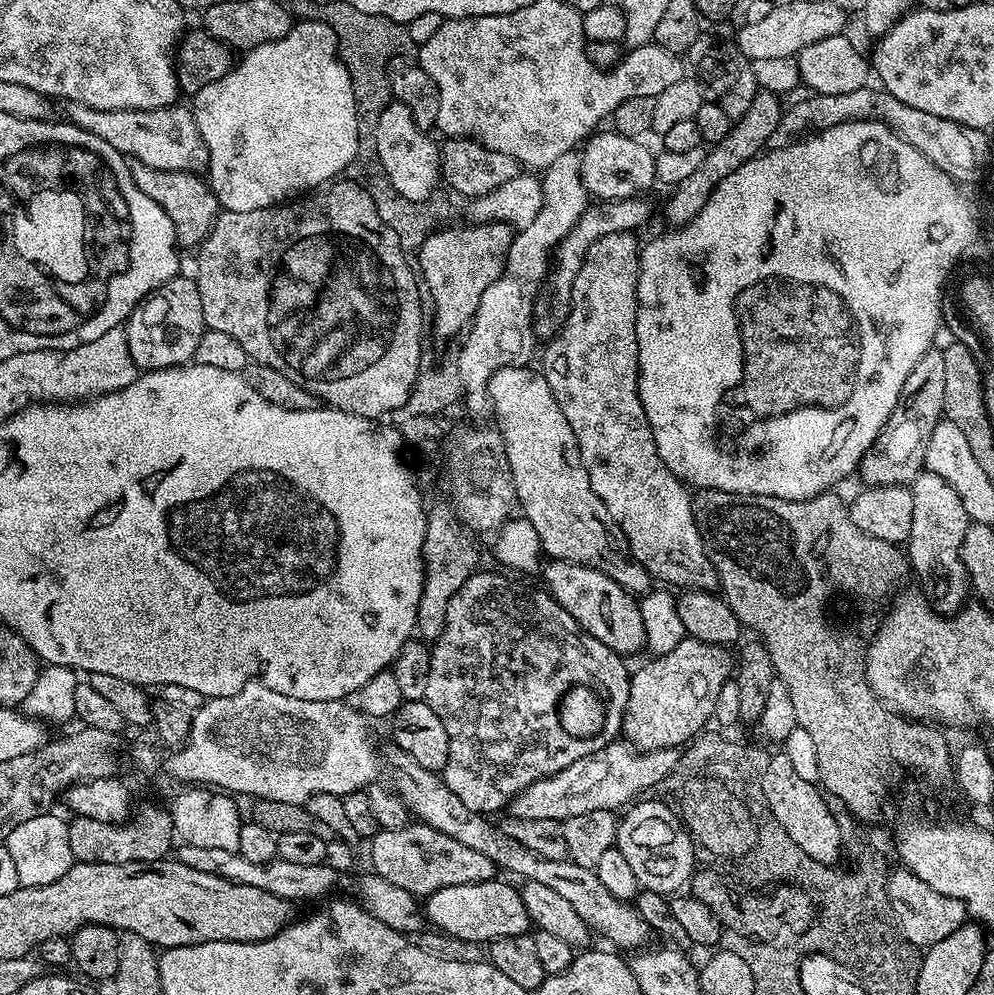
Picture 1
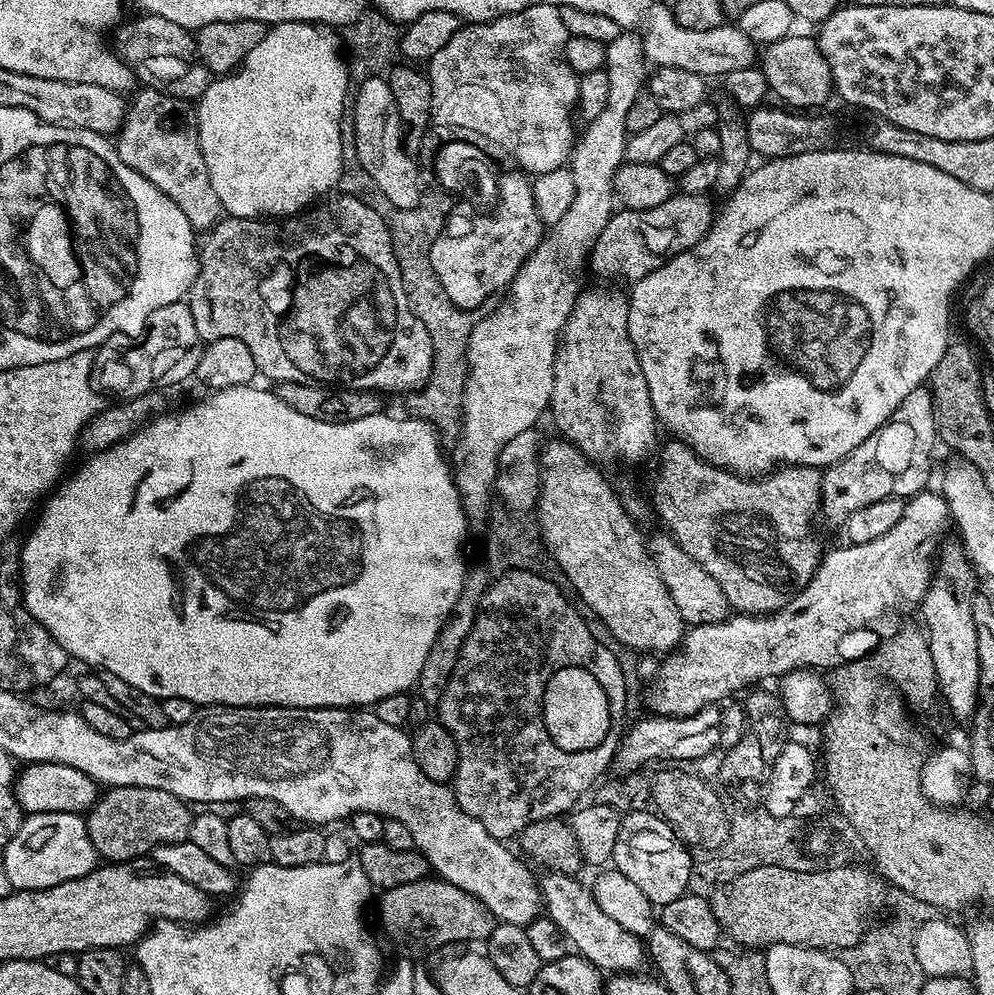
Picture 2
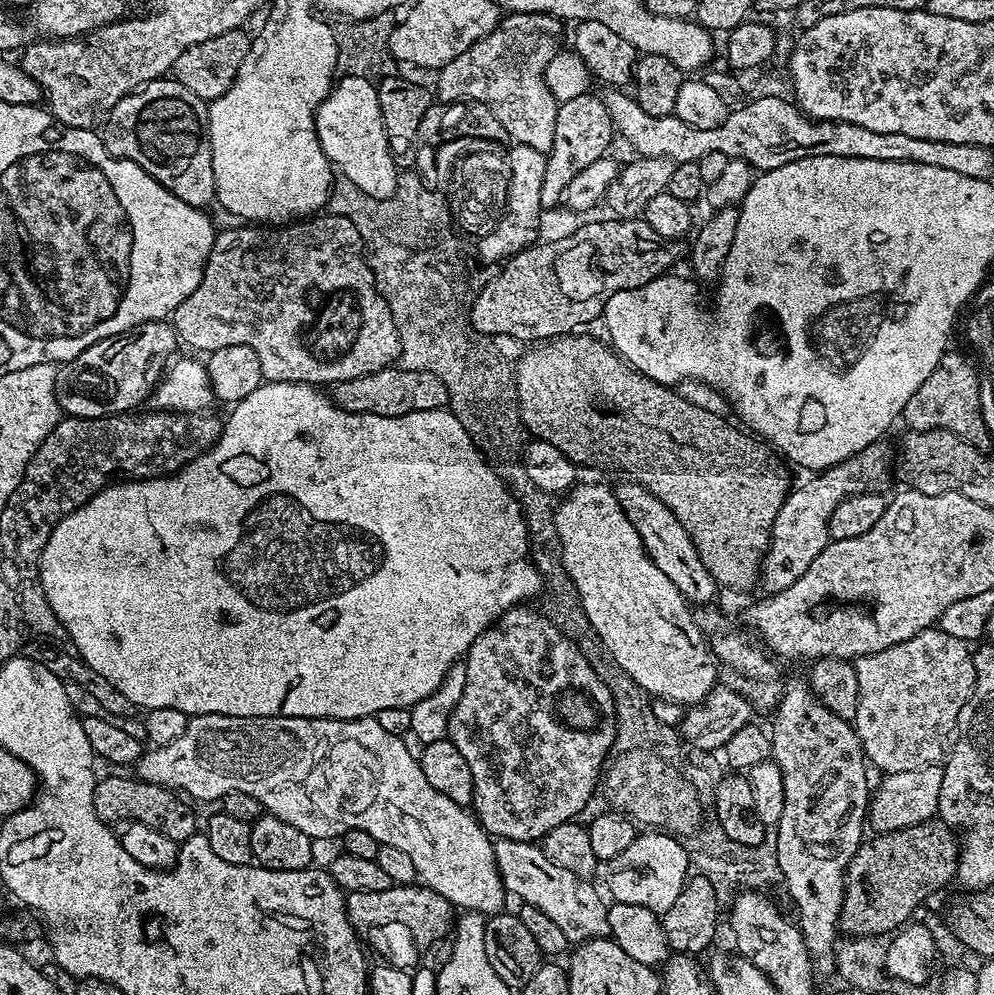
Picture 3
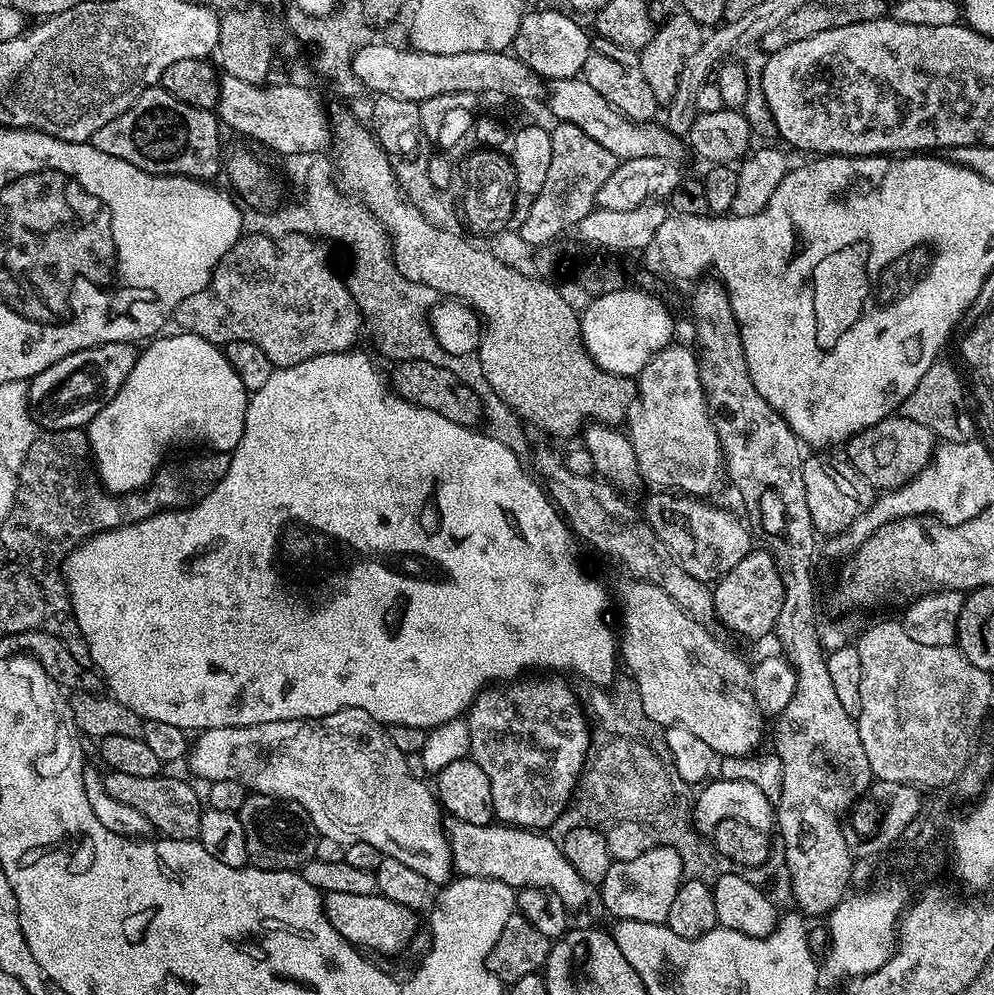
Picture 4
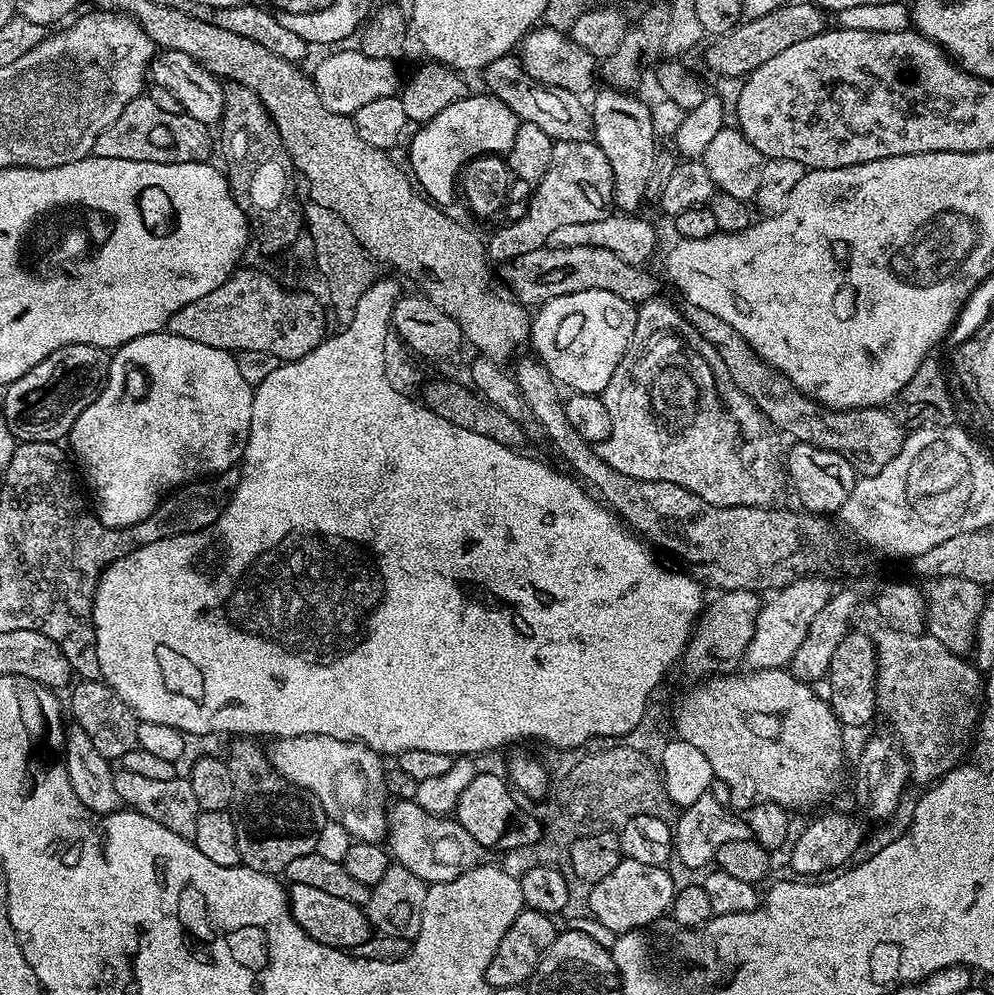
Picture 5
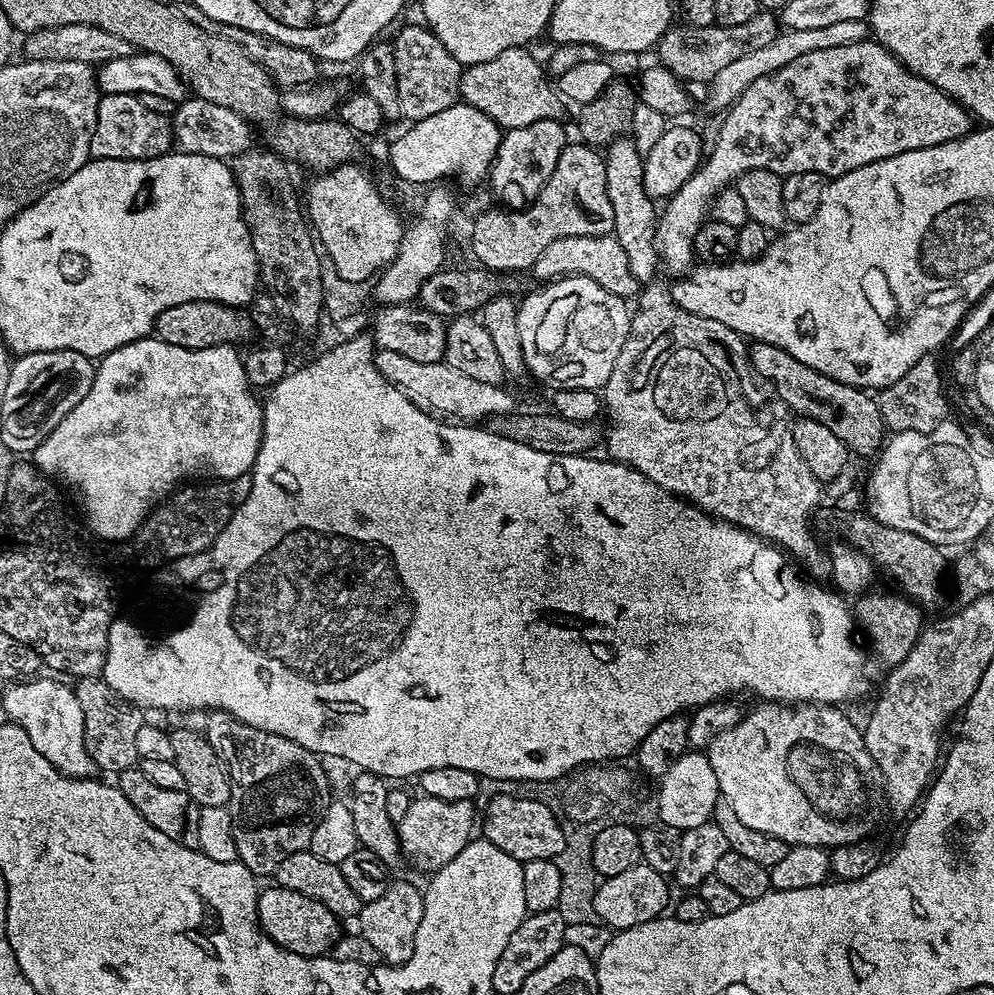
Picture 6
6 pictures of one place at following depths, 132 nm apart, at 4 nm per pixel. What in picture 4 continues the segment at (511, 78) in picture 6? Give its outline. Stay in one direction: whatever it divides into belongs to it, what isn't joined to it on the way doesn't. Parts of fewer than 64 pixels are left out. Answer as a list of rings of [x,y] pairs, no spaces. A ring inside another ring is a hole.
[[[583,78],[551,81],[546,104],[552,107],[553,114],[557,116],[555,119],[559,123],[578,126],[578,130],[590,134],[590,138],[594,138],[600,146],[606,146],[606,150],[610,150],[610,154],[614,154],[617,161],[634,158],[666,158],[675,161],[681,159],[681,141],[663,123],[637,124],[635,120],[627,120]]]

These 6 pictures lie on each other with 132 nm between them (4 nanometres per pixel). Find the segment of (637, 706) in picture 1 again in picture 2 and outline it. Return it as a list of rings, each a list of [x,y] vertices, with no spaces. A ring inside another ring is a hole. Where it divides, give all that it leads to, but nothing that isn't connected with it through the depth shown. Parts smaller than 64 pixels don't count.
[[[925,490],[911,497],[904,505],[898,526],[882,534],[882,538],[874,538],[874,542],[865,544],[848,544],[833,552],[825,551],[810,582],[786,607],[767,614],[732,614],[722,622],[691,625],[684,635],[681,648],[673,651],[665,659],[669,660],[659,665],[659,672],[648,688],[647,711],[658,716],[698,714],[707,708],[723,705],[732,698],[727,696],[740,691],[743,693],[759,685],[756,684],[759,680],[768,680],[771,676],[779,678],[796,668],[831,670],[841,663],[840,643],[851,632],[860,632],[871,624],[888,628],[895,622],[896,612],[902,611],[907,604],[919,605],[933,577],[933,573],[928,572],[924,547],[950,522],[948,503],[939,491],[932,491]]]

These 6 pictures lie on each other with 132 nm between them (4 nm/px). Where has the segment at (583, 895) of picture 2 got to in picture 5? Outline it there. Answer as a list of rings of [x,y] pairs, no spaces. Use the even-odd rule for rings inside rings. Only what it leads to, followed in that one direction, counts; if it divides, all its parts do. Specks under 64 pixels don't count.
[[[397,799],[387,813],[386,846],[391,857],[395,863],[404,865],[412,874],[417,874],[425,884],[450,882],[466,870],[485,863],[486,849],[474,842],[473,836],[462,830],[460,823],[451,815],[435,816],[432,812],[422,810],[415,799]]]

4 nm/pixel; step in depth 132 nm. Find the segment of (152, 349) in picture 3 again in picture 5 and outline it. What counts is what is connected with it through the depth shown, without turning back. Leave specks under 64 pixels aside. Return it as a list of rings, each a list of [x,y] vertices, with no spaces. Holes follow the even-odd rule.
[[[71,344],[54,350],[34,370],[22,374],[4,392],[3,427],[17,441],[60,442],[67,437],[74,426],[78,414],[98,398],[98,394],[108,381],[108,367],[111,355],[103,348],[89,344]]]

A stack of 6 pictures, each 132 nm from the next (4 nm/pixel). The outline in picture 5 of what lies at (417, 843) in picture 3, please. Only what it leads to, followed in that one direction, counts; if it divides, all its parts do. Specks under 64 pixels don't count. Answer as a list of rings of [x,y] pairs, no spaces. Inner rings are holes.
[[[285,736],[277,739],[273,744],[276,745],[270,748],[270,759],[276,773],[279,776],[285,776],[297,788],[314,794],[325,817],[344,826],[351,834],[353,841],[361,840],[379,844],[387,837],[388,813],[386,809],[390,804],[390,793],[386,771],[384,772],[383,762],[385,763],[385,761],[382,759],[381,753],[367,748],[365,744],[329,736]]]

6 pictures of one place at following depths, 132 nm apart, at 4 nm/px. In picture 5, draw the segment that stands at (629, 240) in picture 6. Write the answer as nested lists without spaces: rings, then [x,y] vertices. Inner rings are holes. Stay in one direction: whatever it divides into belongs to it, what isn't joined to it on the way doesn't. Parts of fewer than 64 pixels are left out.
[[[607,86],[601,89],[590,100],[594,143],[610,161],[616,191],[615,207],[621,213],[636,214],[641,211],[640,203],[648,196],[647,182],[654,171],[654,160],[658,151],[658,137],[654,132],[654,123],[651,122],[652,109],[649,102],[639,100],[631,91]]]

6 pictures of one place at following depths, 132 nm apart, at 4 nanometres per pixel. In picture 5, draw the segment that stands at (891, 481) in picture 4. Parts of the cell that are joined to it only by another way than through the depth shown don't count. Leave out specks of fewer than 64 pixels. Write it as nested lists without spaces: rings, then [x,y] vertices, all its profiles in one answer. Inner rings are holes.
[[[689,307],[686,315],[688,321],[694,326],[694,330],[698,330],[698,334],[702,334],[706,338],[706,342],[710,342],[710,346],[714,346],[714,350],[718,350],[718,358],[722,358],[722,362],[726,362],[726,370],[730,370],[730,378],[734,378],[734,382],[739,388],[760,407],[761,414],[768,418],[769,424],[777,433],[785,432],[786,435],[793,436],[791,438],[793,441],[813,444],[822,450],[834,450],[834,454],[842,454],[842,458],[846,458],[846,462],[850,462],[852,469],[860,476],[878,474],[878,470],[882,470],[882,466],[886,466],[886,462],[890,462],[890,458],[894,458],[894,454],[898,454],[902,450],[906,429],[904,425],[898,423],[887,407],[835,409],[827,408],[826,405],[820,404],[816,400],[809,400],[803,392],[793,386],[790,378],[786,378],[778,369],[769,366],[748,345],[746,338],[742,338],[742,334],[738,334],[738,330],[734,330],[734,326],[730,326],[730,322],[723,321],[718,318],[718,314],[710,314],[710,310],[701,308]]]

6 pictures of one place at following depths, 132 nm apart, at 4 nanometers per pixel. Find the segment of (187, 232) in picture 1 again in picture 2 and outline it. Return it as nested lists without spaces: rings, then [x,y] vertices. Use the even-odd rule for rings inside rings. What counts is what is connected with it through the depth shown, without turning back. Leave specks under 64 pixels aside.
[[[141,87],[132,98],[124,113],[124,122],[114,136],[118,158],[166,194],[166,198],[186,214],[186,222],[190,222],[192,229],[212,229],[221,219],[222,209],[210,183],[206,158],[202,158],[193,105],[146,87]]]

